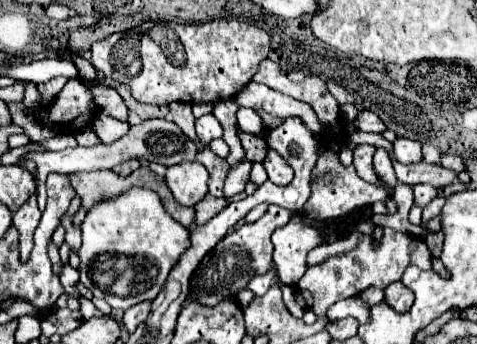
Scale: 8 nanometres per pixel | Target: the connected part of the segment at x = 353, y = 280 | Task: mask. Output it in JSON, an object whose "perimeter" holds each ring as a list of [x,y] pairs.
{"perimeter":[[[383,229],[383,231],[385,231],[383,239],[377,249],[371,247],[371,235],[365,235],[355,251],[341,257],[331,257],[323,263],[307,268],[296,287],[299,294],[307,301],[307,307],[315,311],[317,317],[327,315],[327,309],[333,303],[359,295],[371,285],[385,289],[389,283],[399,281],[409,263],[415,263],[421,269],[431,269],[431,251],[427,249],[423,239],[411,237],[395,229]]]}

